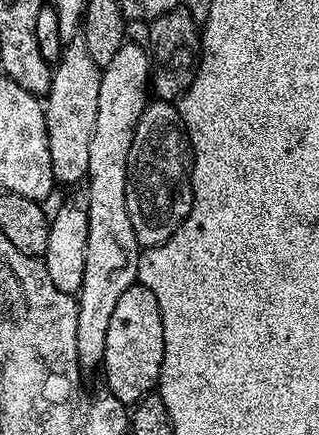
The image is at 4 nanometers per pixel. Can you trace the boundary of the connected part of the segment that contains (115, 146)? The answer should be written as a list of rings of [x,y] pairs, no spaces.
[[[124,42],[113,61],[101,71],[101,93],[97,93],[97,121],[89,141],[89,169],[85,180],[88,197],[88,241],[85,245],[82,279],[77,292],[76,331],[80,368],[98,368],[105,353],[105,333],[113,309],[125,289],[136,286],[139,278],[140,245],[129,221],[125,201],[127,162],[133,133],[145,106],[143,90],[149,87],[149,55],[137,44]]]

